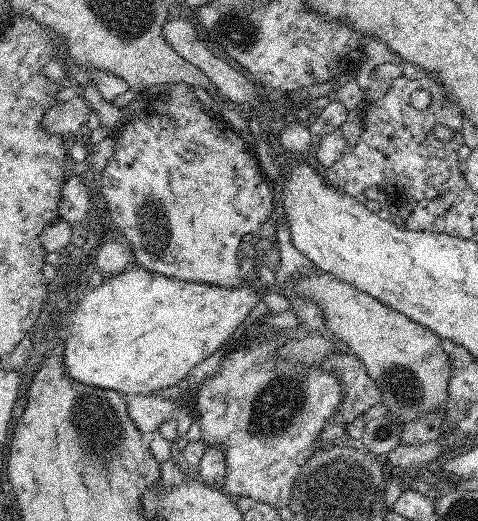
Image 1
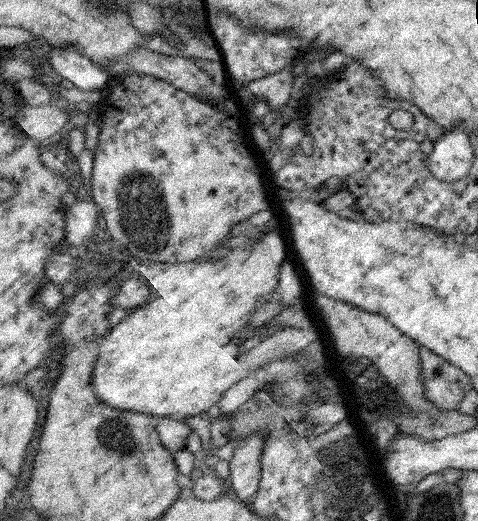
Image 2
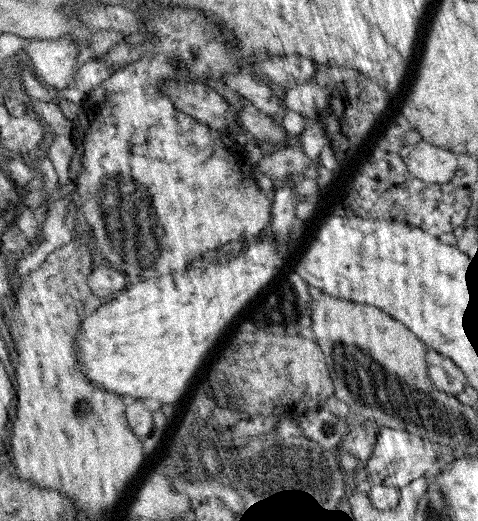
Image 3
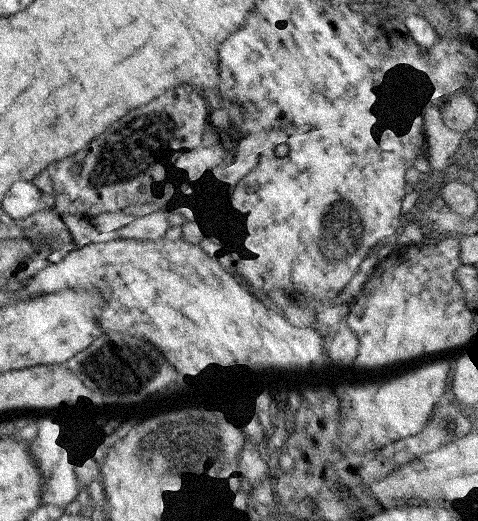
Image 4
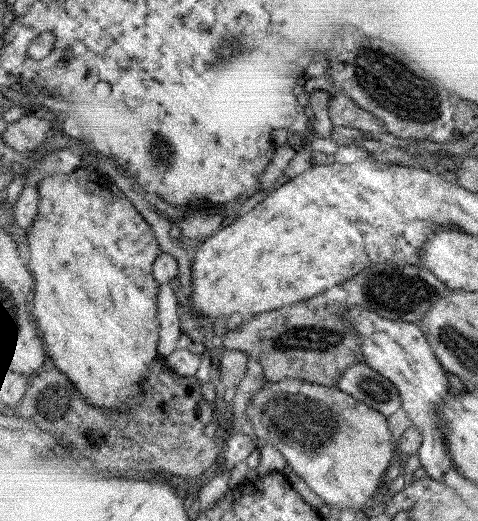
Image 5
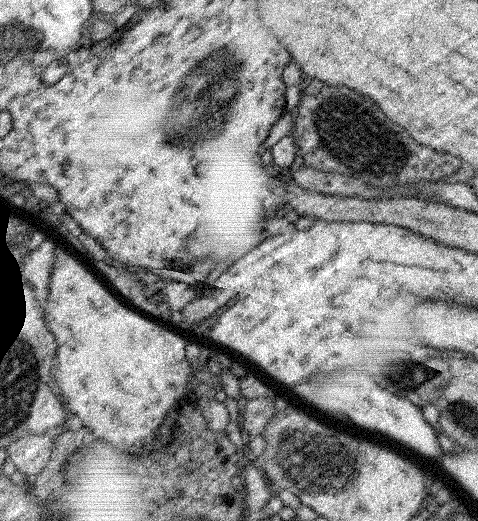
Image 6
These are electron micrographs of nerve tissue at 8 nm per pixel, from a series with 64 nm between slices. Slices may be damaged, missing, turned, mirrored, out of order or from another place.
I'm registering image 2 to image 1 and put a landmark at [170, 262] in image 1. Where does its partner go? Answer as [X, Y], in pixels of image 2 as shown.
[165, 255]

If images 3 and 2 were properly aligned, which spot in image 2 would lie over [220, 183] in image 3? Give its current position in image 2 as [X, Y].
[228, 162]

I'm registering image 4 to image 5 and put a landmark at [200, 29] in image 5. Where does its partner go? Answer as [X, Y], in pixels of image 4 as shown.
[332, 82]

